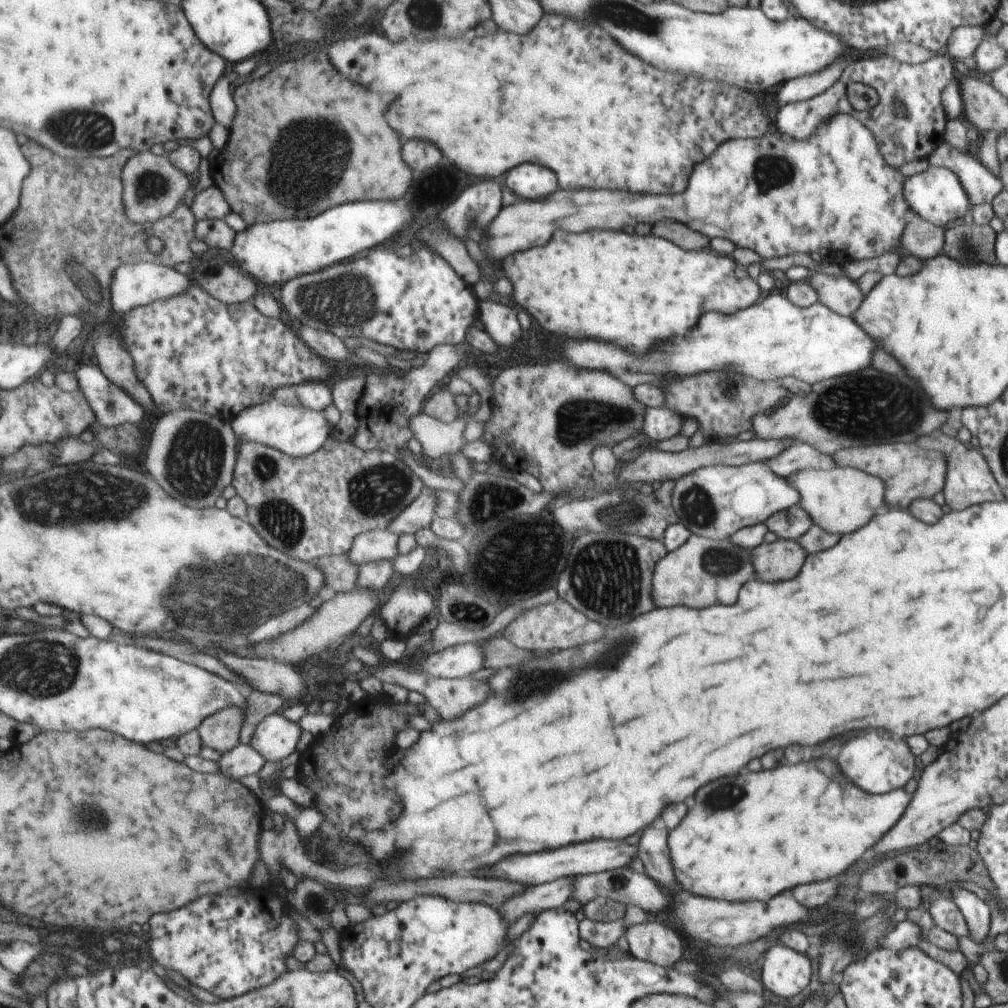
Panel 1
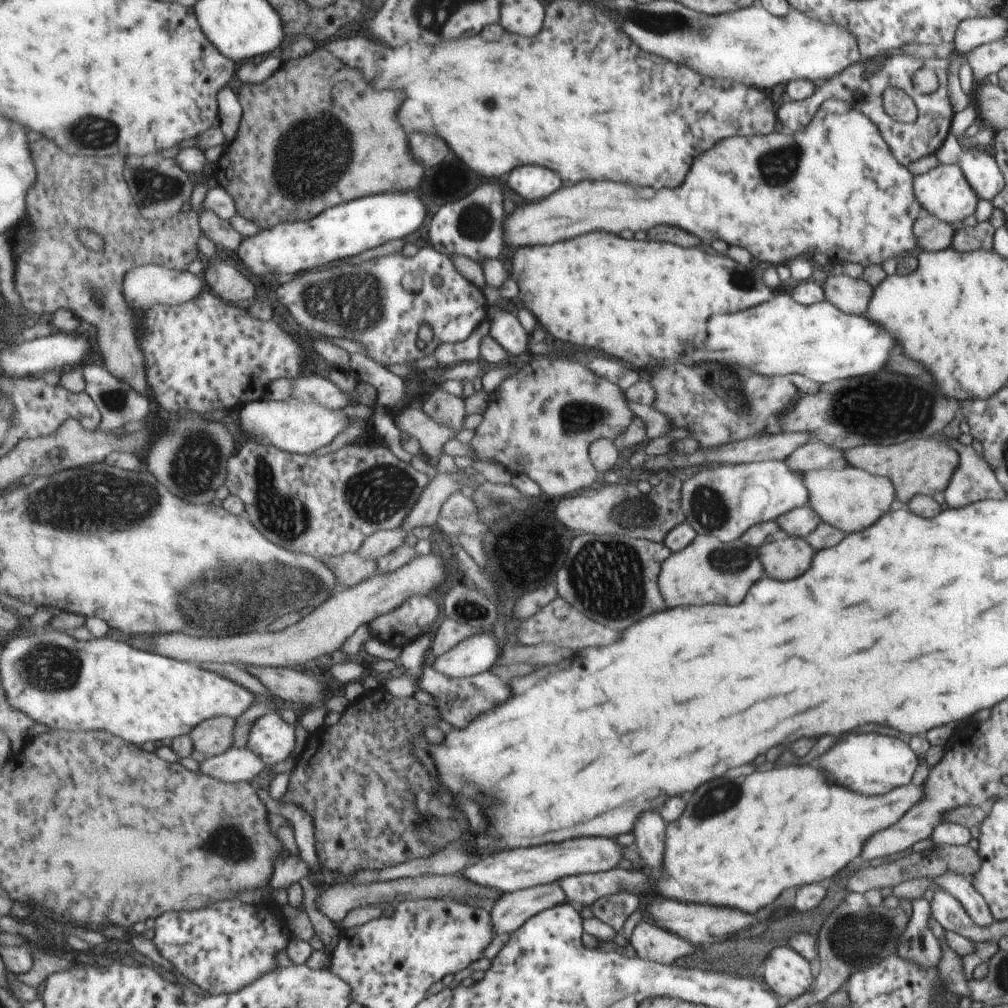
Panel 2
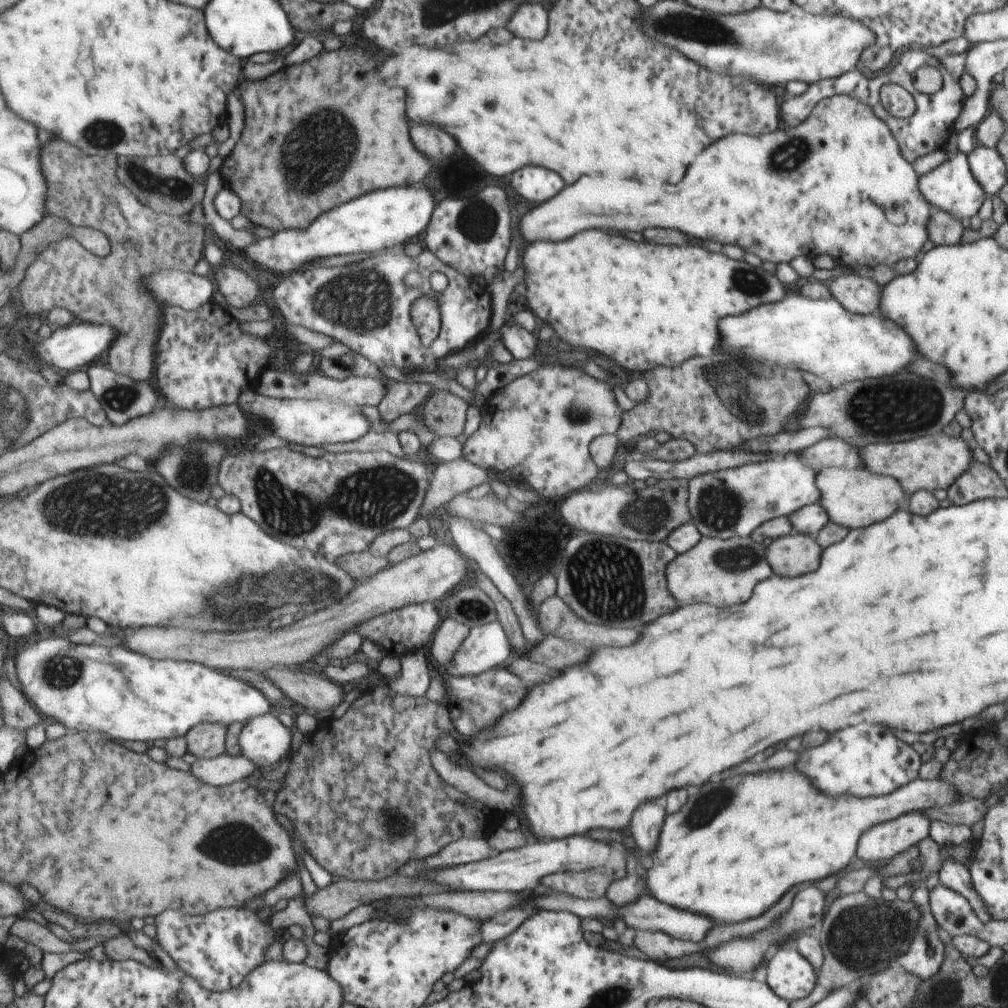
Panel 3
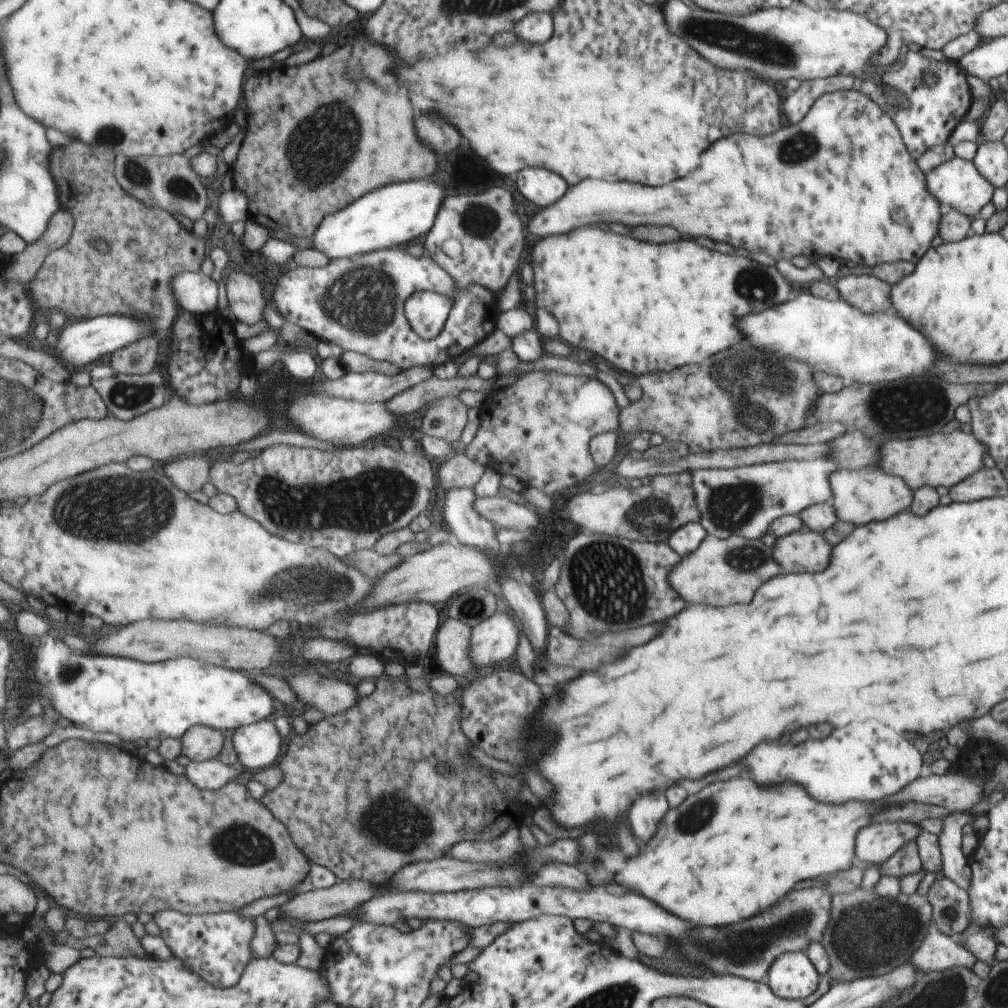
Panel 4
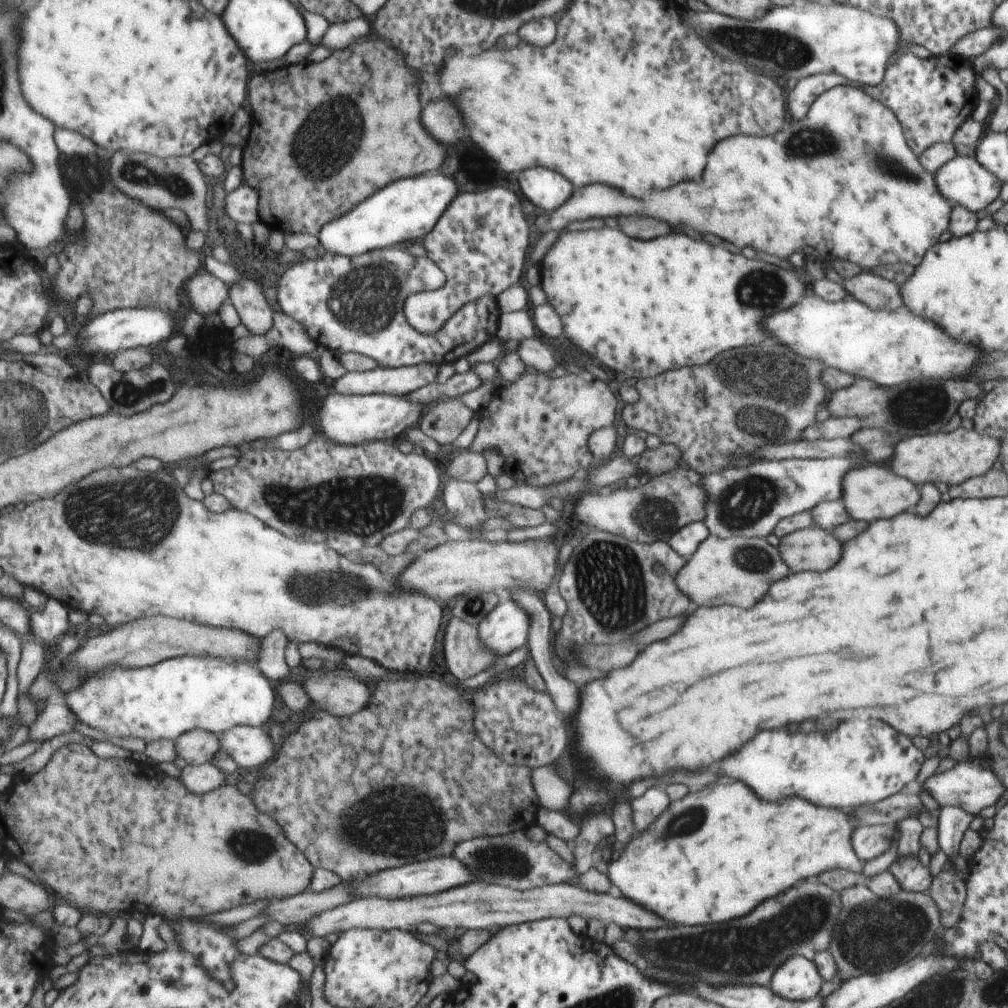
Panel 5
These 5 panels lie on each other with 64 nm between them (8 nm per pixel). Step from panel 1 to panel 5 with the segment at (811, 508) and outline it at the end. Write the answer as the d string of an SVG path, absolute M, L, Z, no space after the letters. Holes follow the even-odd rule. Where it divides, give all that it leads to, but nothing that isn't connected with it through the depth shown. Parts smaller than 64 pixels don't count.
M869 464L850 470L842 482L842 502L848 516L854 520L880 520L892 518L908 508L914 508L920 502L920 489L911 480L898 476L885 464ZM856 514L856 518L854 518Z

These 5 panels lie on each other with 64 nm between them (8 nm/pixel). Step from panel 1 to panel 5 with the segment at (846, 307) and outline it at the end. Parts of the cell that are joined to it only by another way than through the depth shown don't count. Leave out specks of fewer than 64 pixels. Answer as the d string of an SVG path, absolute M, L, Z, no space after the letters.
M862 270L844 279L841 284L856 302L866 304L872 310L896 310L904 307L900 287L892 281Z

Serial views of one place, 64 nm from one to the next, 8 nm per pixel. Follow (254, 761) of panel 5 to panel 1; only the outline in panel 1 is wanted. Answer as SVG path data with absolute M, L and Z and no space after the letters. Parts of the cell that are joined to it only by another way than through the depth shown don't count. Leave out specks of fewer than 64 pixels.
M283 712L276 713L260 724L251 744L270 762L280 762L296 752L302 731L300 723L288 720Z

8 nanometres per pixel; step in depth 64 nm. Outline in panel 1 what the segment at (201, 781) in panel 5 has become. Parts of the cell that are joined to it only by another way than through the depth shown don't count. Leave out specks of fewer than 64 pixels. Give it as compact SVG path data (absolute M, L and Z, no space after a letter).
M242 742L234 750L225 753L219 765L224 775L237 781L252 774L260 774L268 761L268 758L252 744Z

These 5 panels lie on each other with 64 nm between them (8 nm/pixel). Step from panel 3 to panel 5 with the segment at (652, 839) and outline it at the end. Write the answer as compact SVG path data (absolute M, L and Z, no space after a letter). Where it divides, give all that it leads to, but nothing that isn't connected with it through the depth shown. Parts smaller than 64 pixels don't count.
M648 788L642 798L632 800L634 822L640 830L644 830L650 822L654 822L666 808L670 800L662 788Z

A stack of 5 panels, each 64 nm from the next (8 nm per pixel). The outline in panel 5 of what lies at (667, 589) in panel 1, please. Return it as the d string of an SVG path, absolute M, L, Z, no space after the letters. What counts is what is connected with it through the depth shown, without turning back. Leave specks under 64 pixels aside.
M709 534L694 551L694 554L688 558L686 564L680 568L680 572L675 576L675 581L680 592L684 592L691 598L693 606L717 607L736 604L742 608L752 608L766 596L770 584L776 584L792 573L790 566L784 564L780 558L780 549L768 544L768 540L765 538L730 537L723 539Z

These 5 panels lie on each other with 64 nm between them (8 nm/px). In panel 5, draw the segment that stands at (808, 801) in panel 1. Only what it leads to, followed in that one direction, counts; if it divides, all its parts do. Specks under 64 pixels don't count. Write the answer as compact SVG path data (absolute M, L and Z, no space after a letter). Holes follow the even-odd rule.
M974 758L960 761L954 768L946 772L936 772L922 783L922 787L938 803L940 808L953 806L970 812L970 814L978 814L984 808L996 805L1002 794L1006 792L1004 784L998 780L990 763L983 763ZM718 782L714 786L708 786L696 794L688 794L682 800L676 800L670 804L670 808L660 814L656 818L656 822L652 826L648 826L640 836L634 836L630 840L630 844L624 846L624 852L618 850L614 860L604 866L604 870L610 878L615 893L619 893L624 898L640 904L642 908L654 912L656 916L664 918L666 922L672 924L688 924L688 926L698 926L698 924L718 924L718 922L726 922L732 918L740 918L744 914L748 914L750 910L754 910L762 900L776 896L780 892L784 892L786 888L794 886L798 880L804 880L808 876L818 876L823 872L830 872L831 870L844 869L852 872L860 872L864 868L865 861L863 861L858 854L854 854L852 850L852 835L856 830L856 824L852 824L852 813L846 813L840 808L818 808L812 806L804 800L786 800L784 804L770 804L770 802L762 802L754 796L754 792L744 786L742 782L736 784L728 784L728 782Z

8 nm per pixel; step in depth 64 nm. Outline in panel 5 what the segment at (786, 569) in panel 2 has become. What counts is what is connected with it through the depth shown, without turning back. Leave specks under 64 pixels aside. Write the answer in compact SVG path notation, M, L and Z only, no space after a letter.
M808 527L780 538L780 558L792 572L830 570L842 558L842 542L822 528Z

